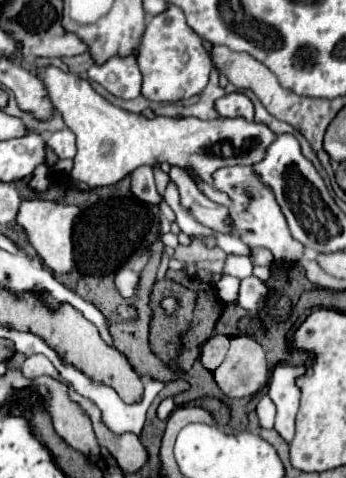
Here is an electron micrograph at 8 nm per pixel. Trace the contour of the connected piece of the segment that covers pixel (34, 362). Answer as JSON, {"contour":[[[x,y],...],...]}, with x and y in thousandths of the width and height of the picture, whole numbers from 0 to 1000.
{"contour":[[[87,743],[69,764],[64,776],[75,789],[116,789],[116,785],[145,785],[156,793],[173,793],[173,785],[162,780],[156,764],[127,747],[127,743]]]}

